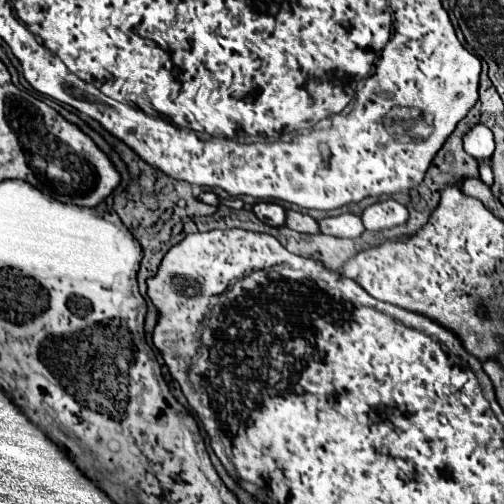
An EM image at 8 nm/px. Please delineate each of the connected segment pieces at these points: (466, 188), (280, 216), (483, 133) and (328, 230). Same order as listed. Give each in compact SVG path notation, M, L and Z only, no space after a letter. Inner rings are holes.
M466 178L466 180L462 182L462 192L468 194L468 196L478 198L484 206L502 206L502 204L496 200L496 196L492 194L492 190L490 190L480 178Z
M258 202L254 204L252 212L258 216L258 220L262 220L264 224L270 224L270 226L284 226L284 220L286 220L286 210L278 204L272 204L272 202Z
M476 124L474 128L470 128L464 134L464 150L478 160L490 158L494 152L494 140L490 128L486 128L484 124Z
M340 214L340 216L328 216L318 220L318 228L322 234L338 236L338 238L358 238L364 232L362 220L356 214Z

